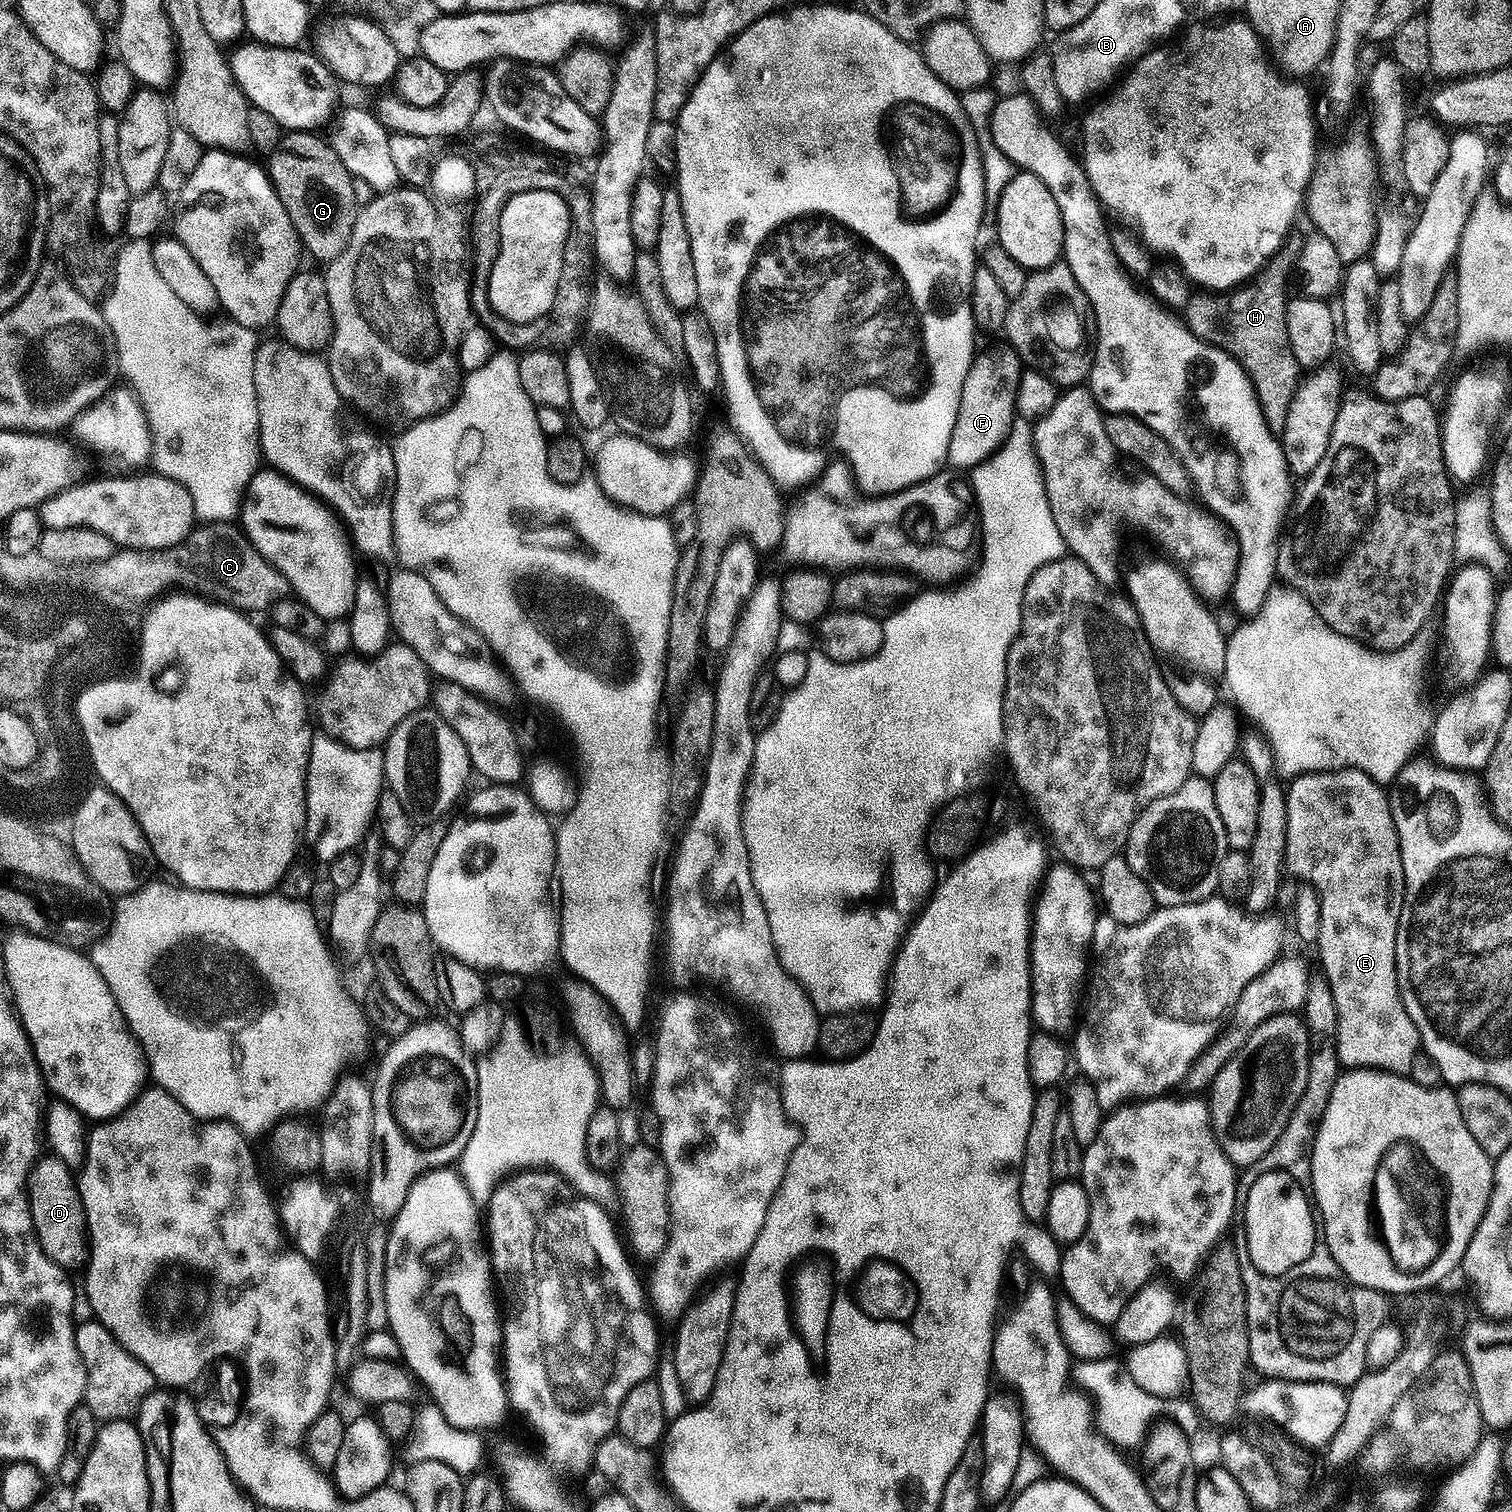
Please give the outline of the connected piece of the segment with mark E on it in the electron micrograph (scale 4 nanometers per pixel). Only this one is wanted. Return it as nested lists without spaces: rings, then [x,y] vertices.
[[[1336,768],[1333,772],[1308,772],[1304,776],[1295,777],[1287,785],[1288,821],[1286,822],[1286,868],[1296,876],[1305,876],[1305,881],[1320,895],[1320,929],[1316,939],[1315,951],[1320,951],[1320,964],[1323,976],[1330,982],[1330,990],[1334,994],[1334,1006],[1338,1014],[1336,1023],[1336,1056],[1345,1069],[1350,1068],[1378,1068],[1382,1072],[1397,1074],[1411,1073],[1412,1063],[1416,1060],[1416,1051],[1421,1051],[1420,1035],[1410,1022],[1410,1014],[1406,1014],[1406,1006],[1402,1006],[1402,998],[1396,981],[1396,939],[1398,938],[1398,918],[1402,914],[1404,901],[1404,871],[1402,870],[1402,854],[1400,853],[1400,839],[1398,830],[1392,817],[1392,801],[1389,793],[1381,784],[1374,782],[1362,770],[1357,768]]]

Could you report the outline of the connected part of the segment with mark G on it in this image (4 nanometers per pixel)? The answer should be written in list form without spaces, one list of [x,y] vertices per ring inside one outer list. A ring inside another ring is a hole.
[[[285,131],[280,147],[267,153],[266,171],[274,190],[290,214],[290,222],[300,235],[303,251],[316,260],[327,262],[338,258],[350,242],[358,205],[354,198],[354,177],[342,166],[342,158],[331,143],[315,131]]]

